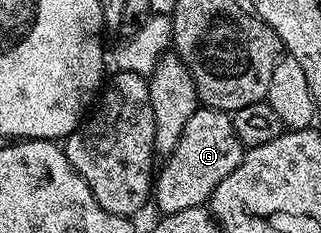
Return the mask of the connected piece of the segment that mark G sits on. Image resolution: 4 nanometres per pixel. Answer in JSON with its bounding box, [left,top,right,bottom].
[154,107,245,214]

